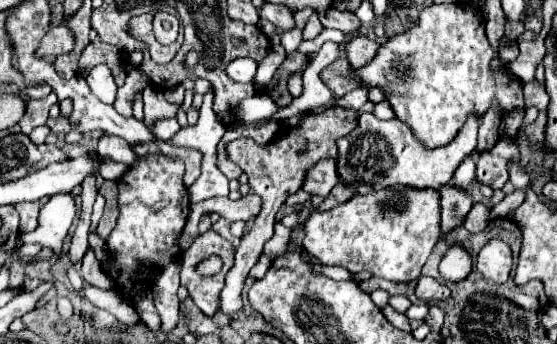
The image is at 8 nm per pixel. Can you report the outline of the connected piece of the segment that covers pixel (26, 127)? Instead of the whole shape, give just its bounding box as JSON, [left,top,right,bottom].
[19,92,57,134]

